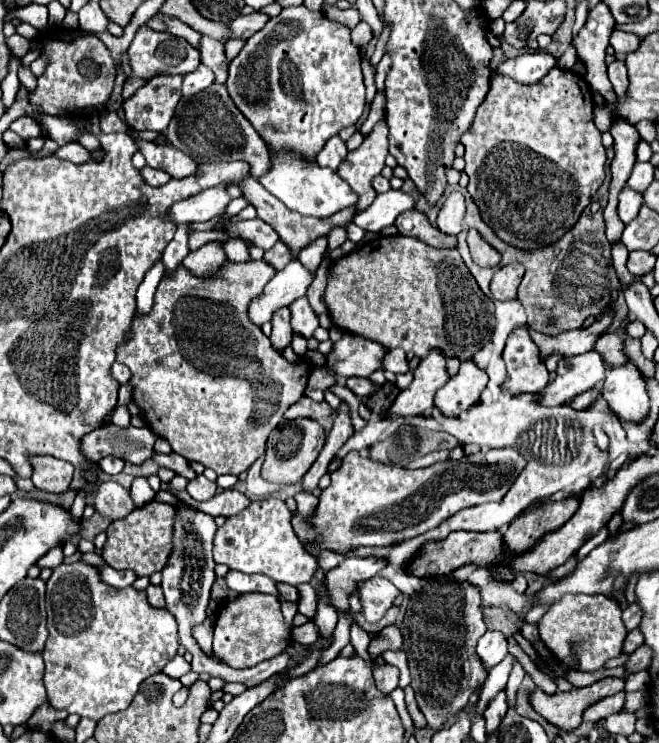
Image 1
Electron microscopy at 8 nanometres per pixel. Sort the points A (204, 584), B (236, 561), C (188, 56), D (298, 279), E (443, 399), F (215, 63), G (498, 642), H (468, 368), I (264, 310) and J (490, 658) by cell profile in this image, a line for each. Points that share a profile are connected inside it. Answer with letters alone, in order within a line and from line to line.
A
B
C
D I
E H
F
G J

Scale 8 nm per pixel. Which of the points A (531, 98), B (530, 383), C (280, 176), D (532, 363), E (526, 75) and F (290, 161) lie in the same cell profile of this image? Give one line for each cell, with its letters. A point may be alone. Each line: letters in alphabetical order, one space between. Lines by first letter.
A
B D
C F
E

